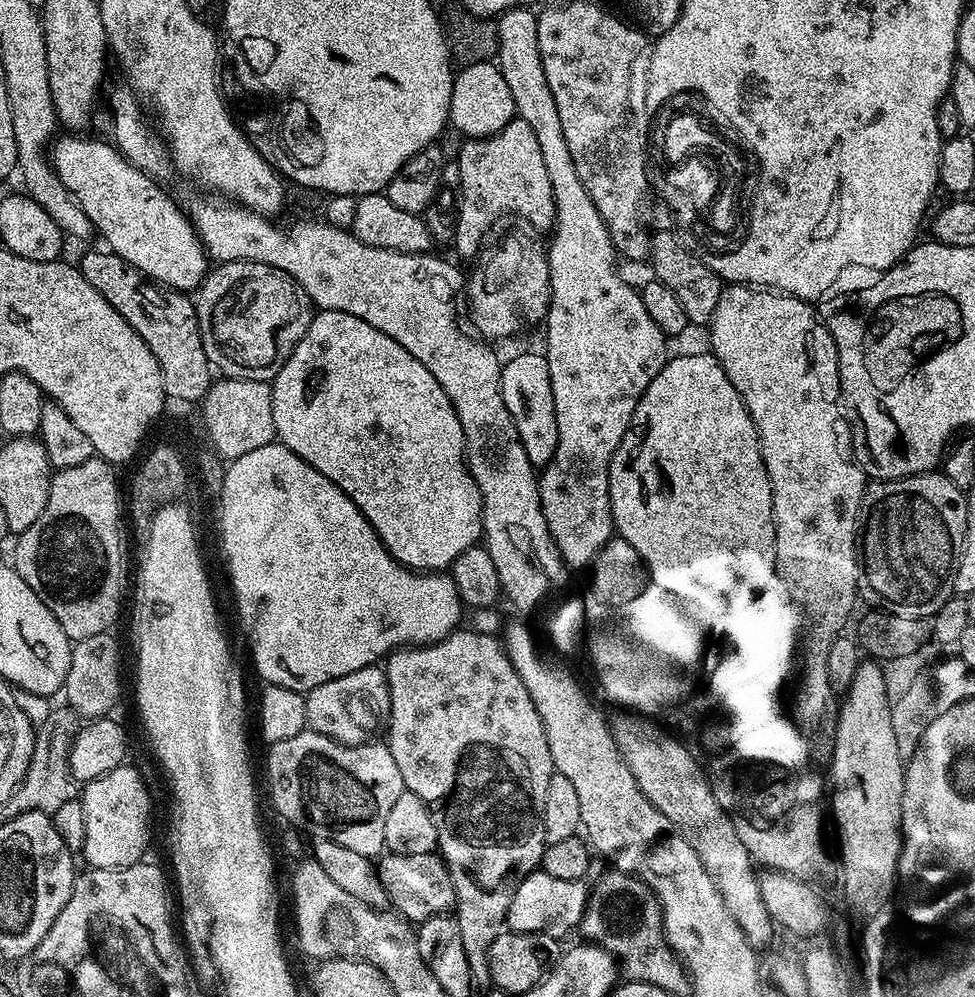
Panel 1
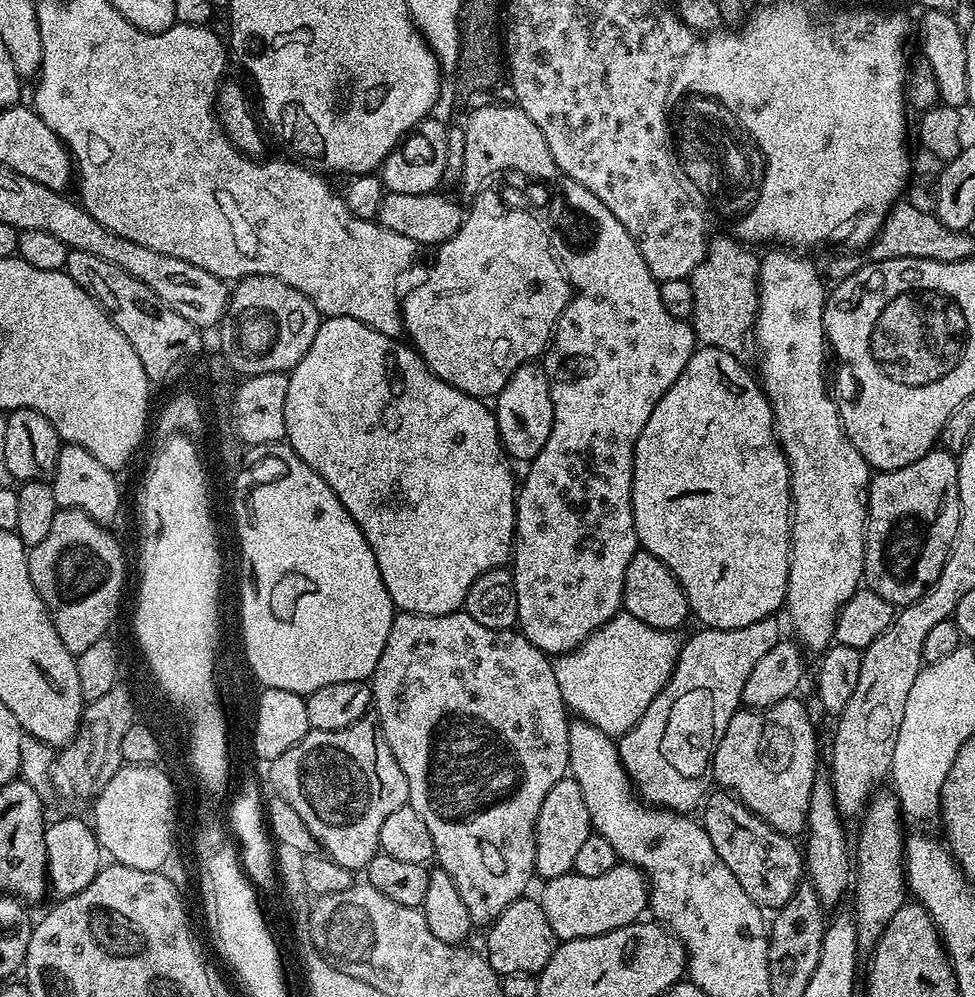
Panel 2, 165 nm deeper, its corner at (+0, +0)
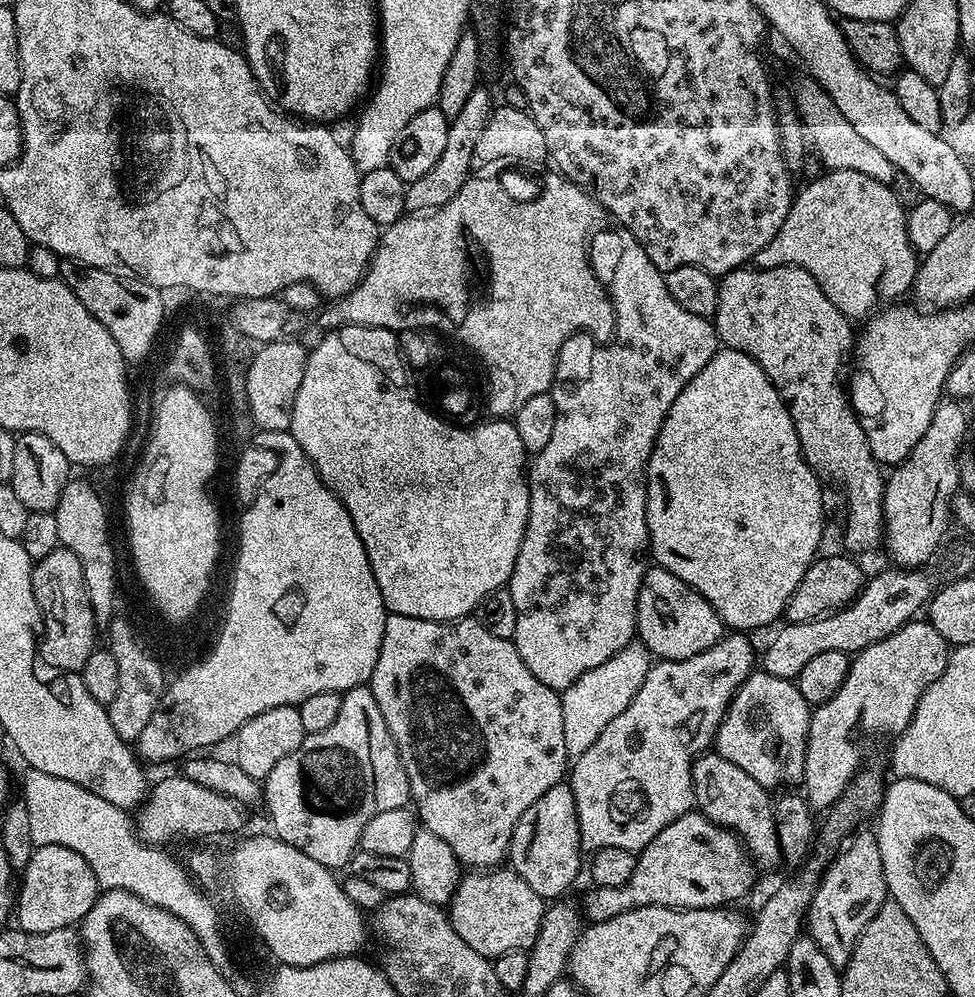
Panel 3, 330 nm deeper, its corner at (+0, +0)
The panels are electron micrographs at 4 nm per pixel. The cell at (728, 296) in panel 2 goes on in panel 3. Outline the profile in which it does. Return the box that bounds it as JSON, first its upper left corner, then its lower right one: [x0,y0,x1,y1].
[714,266,885,553]

